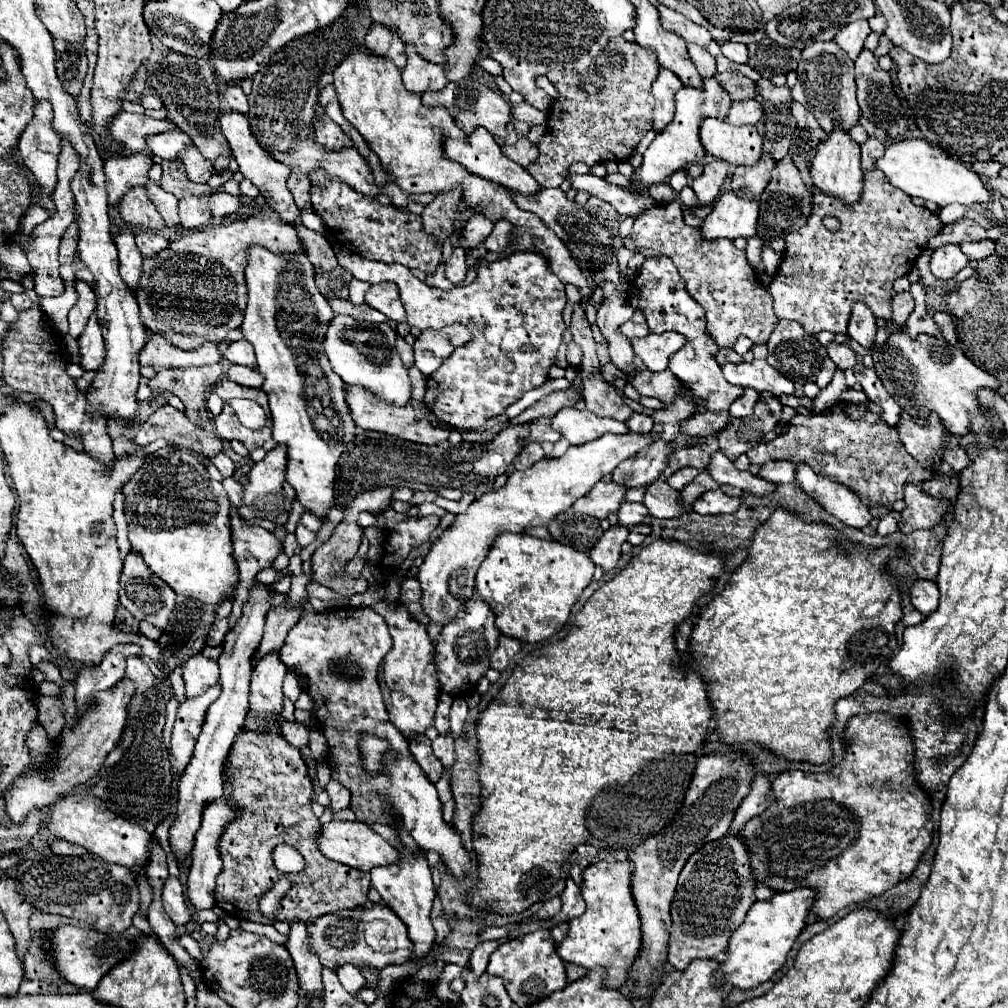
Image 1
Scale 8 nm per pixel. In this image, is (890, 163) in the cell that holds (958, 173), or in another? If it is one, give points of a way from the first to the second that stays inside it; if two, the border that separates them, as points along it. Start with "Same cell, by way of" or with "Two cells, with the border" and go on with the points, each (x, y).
Same cell, by way of (924, 170)

